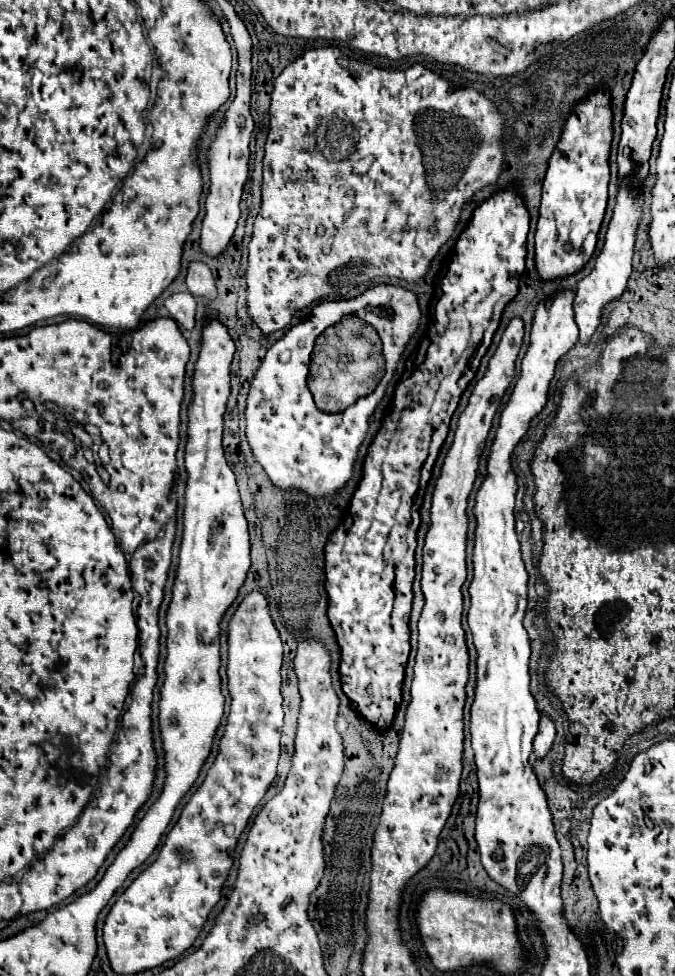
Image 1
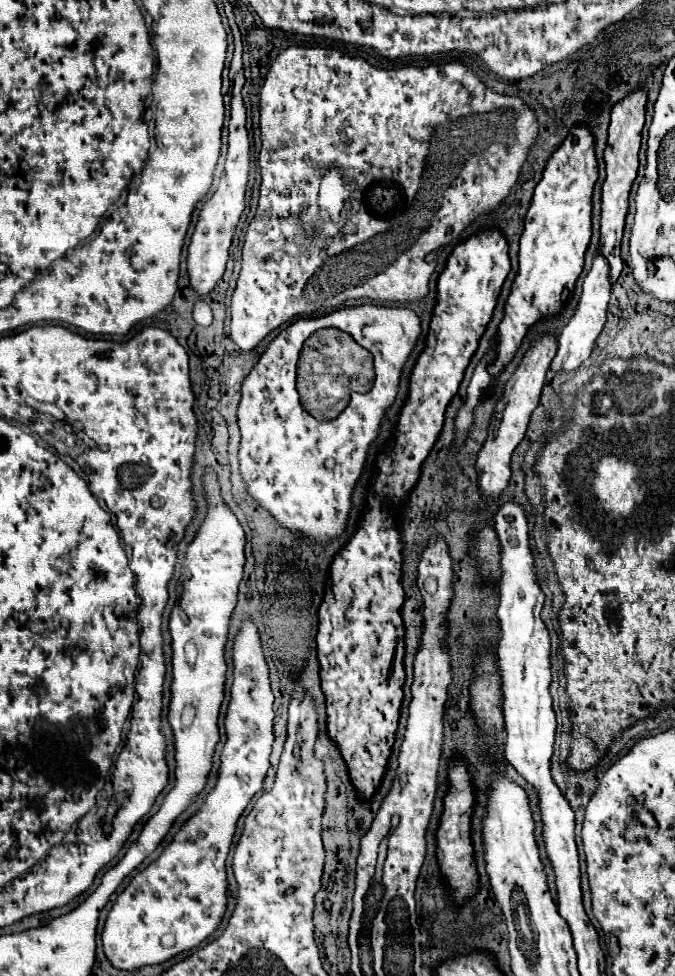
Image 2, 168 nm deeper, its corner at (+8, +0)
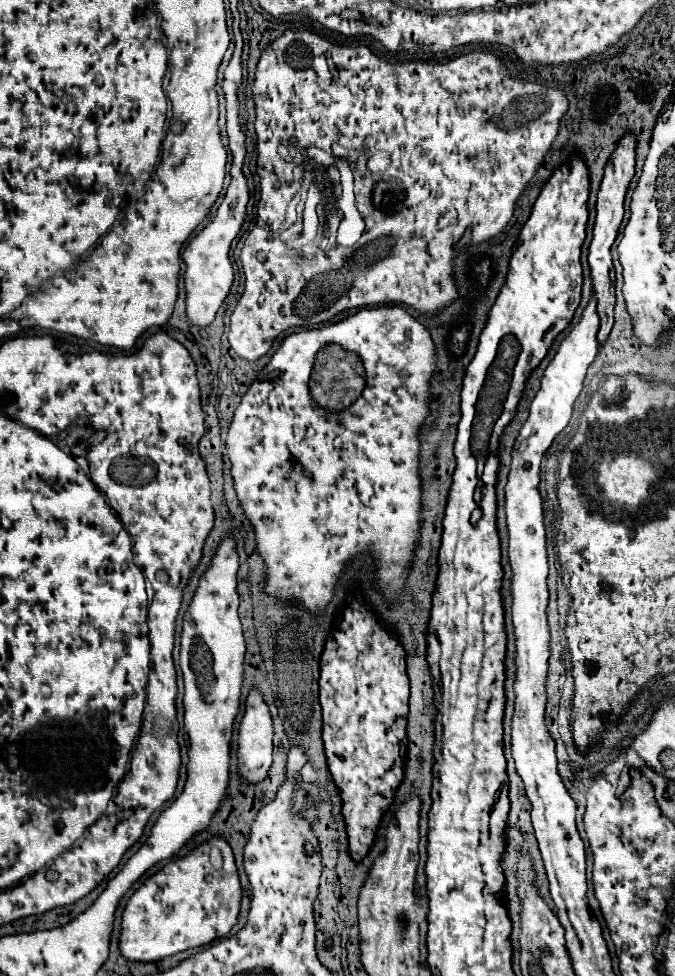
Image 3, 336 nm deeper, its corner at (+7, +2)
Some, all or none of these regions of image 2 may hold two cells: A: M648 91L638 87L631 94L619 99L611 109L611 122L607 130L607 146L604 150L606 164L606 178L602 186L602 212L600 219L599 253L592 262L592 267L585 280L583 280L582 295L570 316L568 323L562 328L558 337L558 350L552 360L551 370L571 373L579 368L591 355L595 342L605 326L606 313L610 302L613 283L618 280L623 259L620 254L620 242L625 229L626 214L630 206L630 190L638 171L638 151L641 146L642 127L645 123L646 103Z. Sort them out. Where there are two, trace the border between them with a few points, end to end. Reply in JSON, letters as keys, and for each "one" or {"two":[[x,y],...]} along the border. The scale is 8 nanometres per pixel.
{"A":{"two":[[599,253],[607,260],[612,283]]}}

